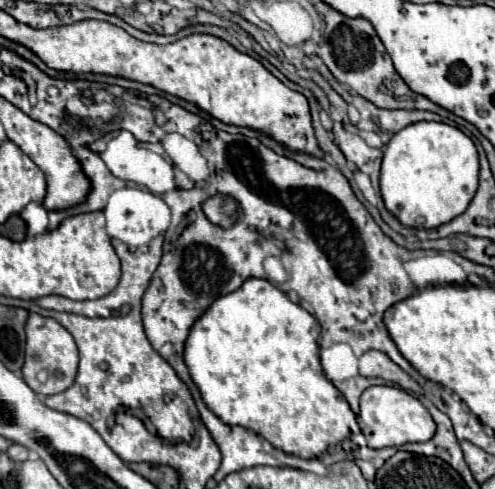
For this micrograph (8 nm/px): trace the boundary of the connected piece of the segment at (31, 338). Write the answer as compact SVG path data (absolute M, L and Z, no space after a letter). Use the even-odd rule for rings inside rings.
M30 313L26 321L26 355L24 355L24 365L22 365L22 379L36 393L42 393L44 397L48 397L52 393L66 391L74 383L76 371L78 371L78 349L76 349L74 337L58 321L50 317L42 317L38 313ZM40 369L48 371L48 387L40 387L42 383L38 383L36 379L36 373Z

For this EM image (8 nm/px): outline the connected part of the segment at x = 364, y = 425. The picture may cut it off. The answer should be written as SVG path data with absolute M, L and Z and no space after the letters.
M374 385L368 387L360 397L360 413L358 413L360 429L368 441L370 449L382 447L400 447L404 443L428 441L436 433L436 423L430 417L428 409L410 393L396 385Z

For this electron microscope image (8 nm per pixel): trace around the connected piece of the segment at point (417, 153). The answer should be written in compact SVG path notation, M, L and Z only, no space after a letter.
M420 121L398 131L384 147L380 169L380 193L386 209L404 225L414 229L436 229L466 211L478 189L478 153L470 137L446 123Z

